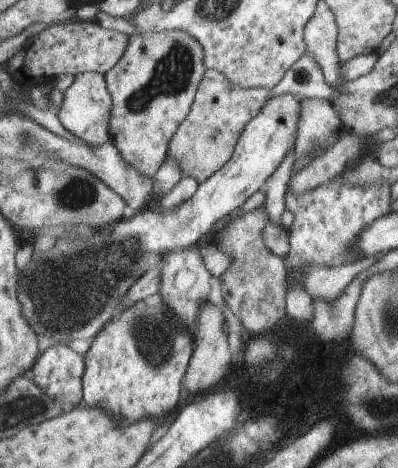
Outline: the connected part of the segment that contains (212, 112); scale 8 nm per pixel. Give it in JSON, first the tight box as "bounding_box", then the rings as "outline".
{"bounding_box":[169,70,269,184],"outline":[[[207,70],[199,86],[195,106],[171,142],[169,156],[183,162],[185,176],[195,176],[199,184],[205,184],[233,160],[243,132],[267,106],[267,92],[269,90],[265,88],[239,88],[223,72]]]}

